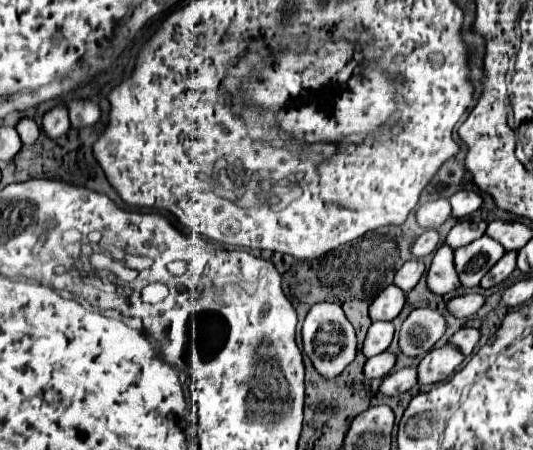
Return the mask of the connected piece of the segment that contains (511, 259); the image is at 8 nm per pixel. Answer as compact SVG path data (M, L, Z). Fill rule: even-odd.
M505 252L501 256L501 260L483 276L481 288L491 288L491 286L503 282L515 270L515 258L517 258L517 252Z

